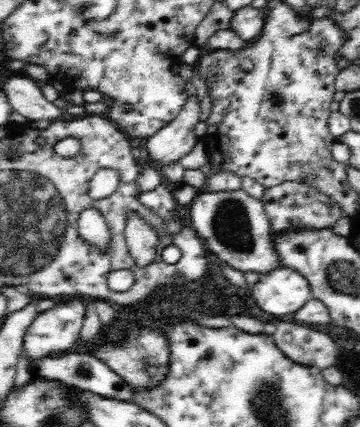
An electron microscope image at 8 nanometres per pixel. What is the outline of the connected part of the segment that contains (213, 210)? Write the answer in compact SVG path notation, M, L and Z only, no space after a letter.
M243 189L236 192L202 193L190 205L190 216L194 231L206 239L208 251L215 253L235 270L242 273L255 272L266 274L282 267L280 259L274 253L270 219L263 202L250 198Z

